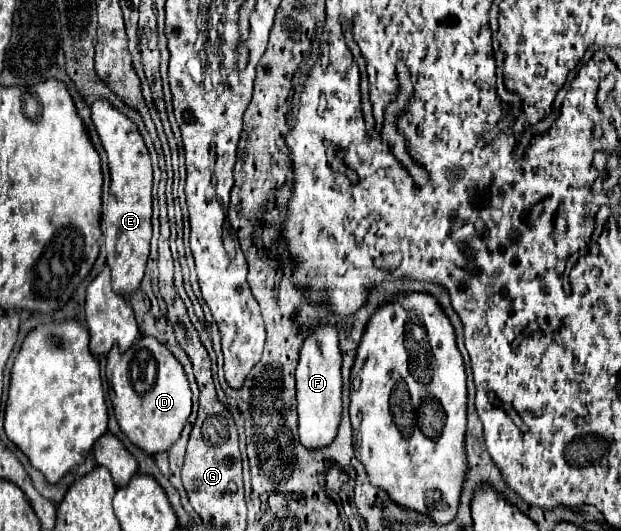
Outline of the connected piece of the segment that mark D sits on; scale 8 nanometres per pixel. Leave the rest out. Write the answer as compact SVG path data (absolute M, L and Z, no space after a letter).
M139 336L127 352L109 352L105 374L115 392L113 410L117 422L127 438L151 456L169 450L191 414L191 388L183 366L167 346L153 336Z

